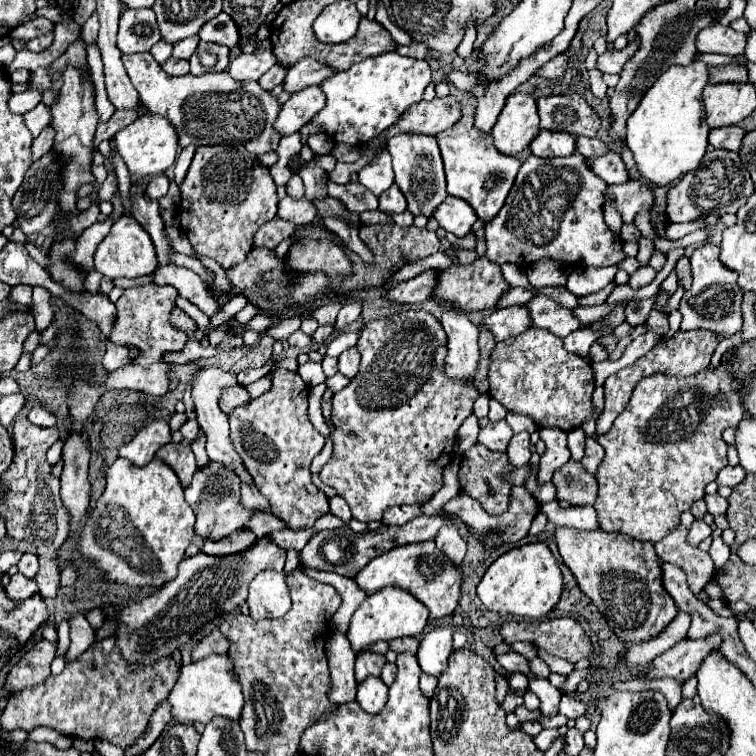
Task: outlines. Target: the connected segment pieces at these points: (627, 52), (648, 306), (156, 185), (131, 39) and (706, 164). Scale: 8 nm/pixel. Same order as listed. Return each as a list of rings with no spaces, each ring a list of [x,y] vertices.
[[[631,42],[631,44],[627,44],[627,48],[621,50],[621,52],[615,50],[615,52],[605,52],[605,54],[601,54],[599,60],[597,60],[597,68],[599,68],[601,72],[607,72],[607,74],[619,74],[621,68],[625,66],[625,62],[629,60],[629,56],[635,52],[635,48],[637,48],[637,42]]]
[[[655,296],[648,299],[630,301],[625,309],[626,321],[633,327],[645,324],[649,312],[654,309]]]
[[[163,174],[163,176],[153,176],[153,180],[151,180],[149,186],[147,186],[147,194],[149,194],[153,200],[165,196],[167,190],[169,190],[169,182],[171,182],[171,180],[169,180],[165,174]]]
[[[127,8],[121,14],[117,48],[123,54],[149,52],[157,40],[161,40],[161,34],[155,20],[155,12],[151,8],[145,8],[145,10]]]
[[[711,150],[703,156],[699,168],[687,172],[667,194],[665,216],[669,222],[691,222],[701,214],[735,214],[755,192],[753,180],[745,170],[739,152],[731,150]]]

